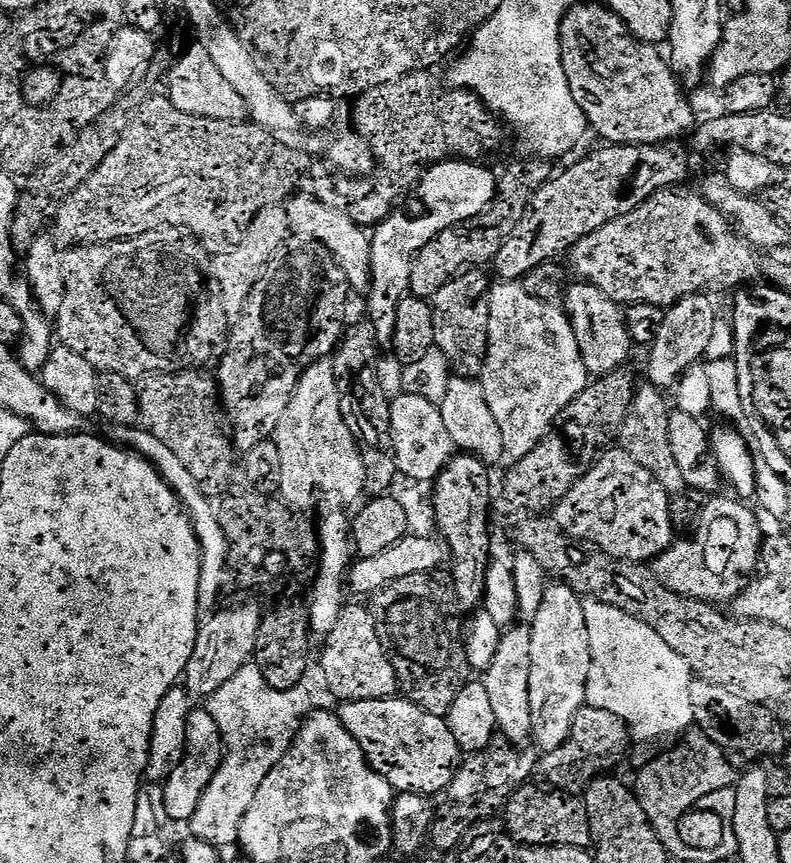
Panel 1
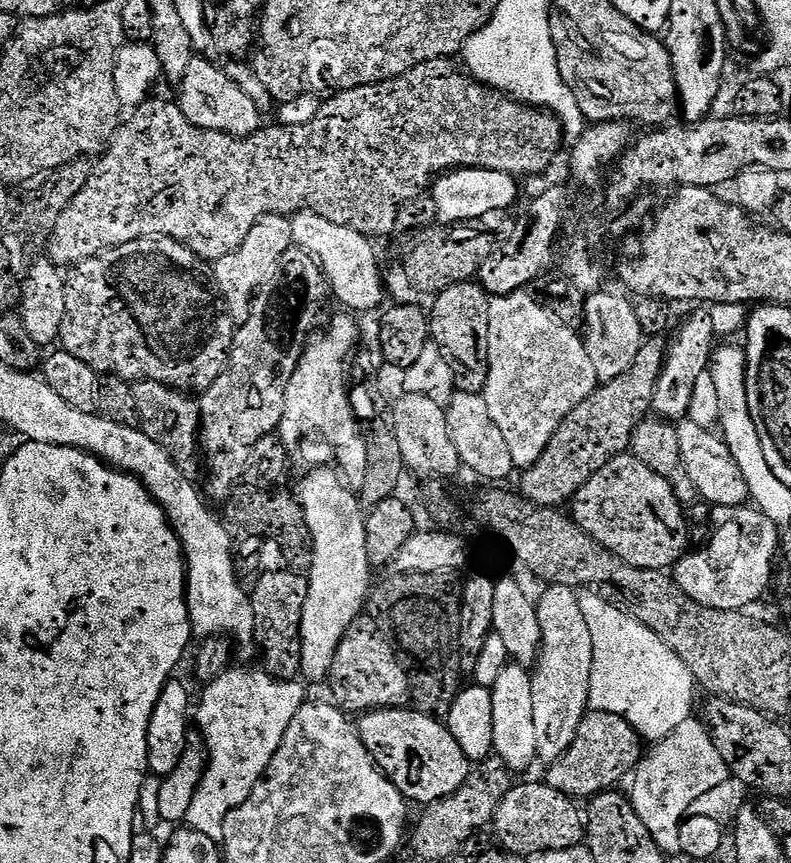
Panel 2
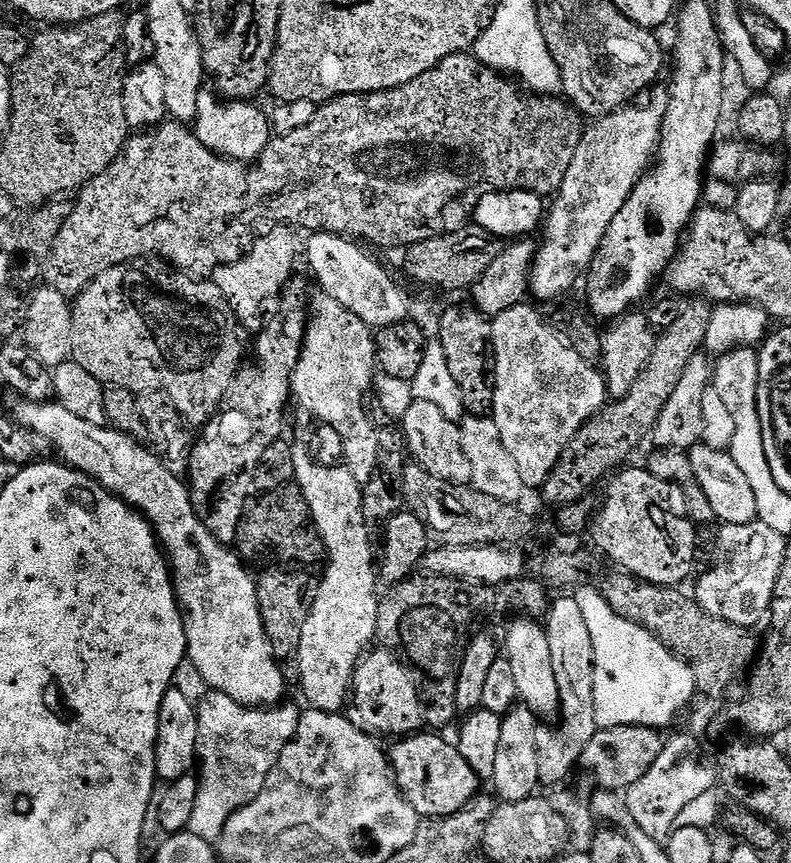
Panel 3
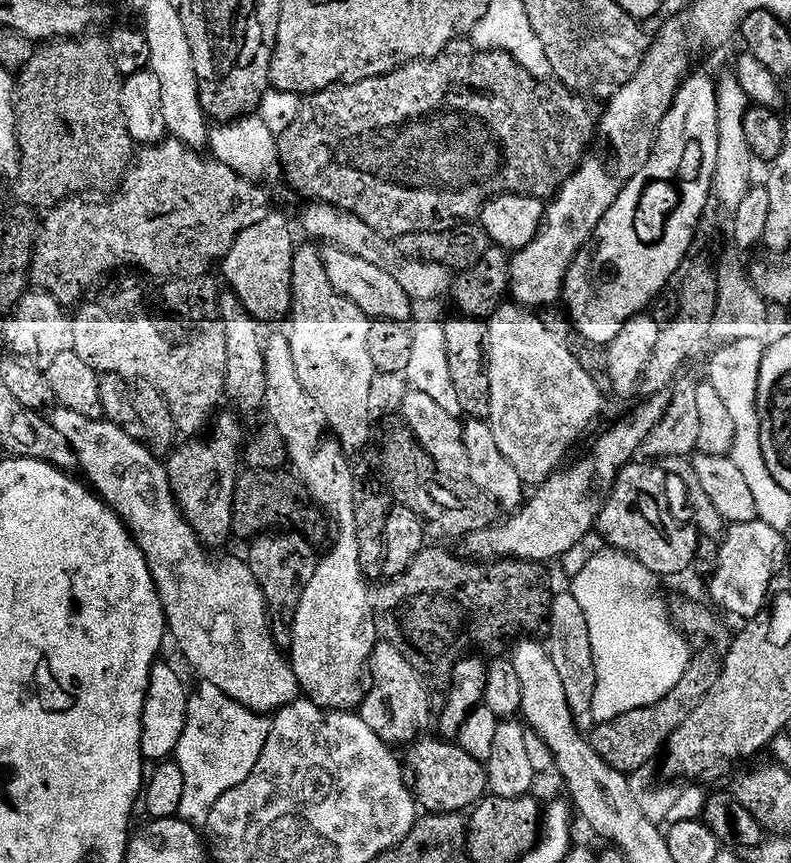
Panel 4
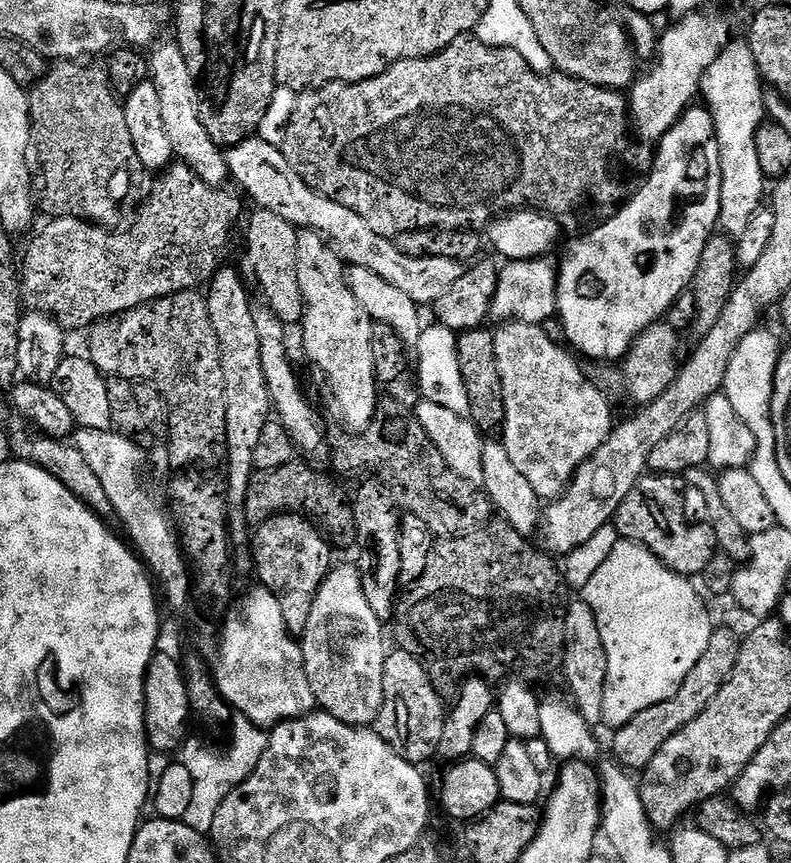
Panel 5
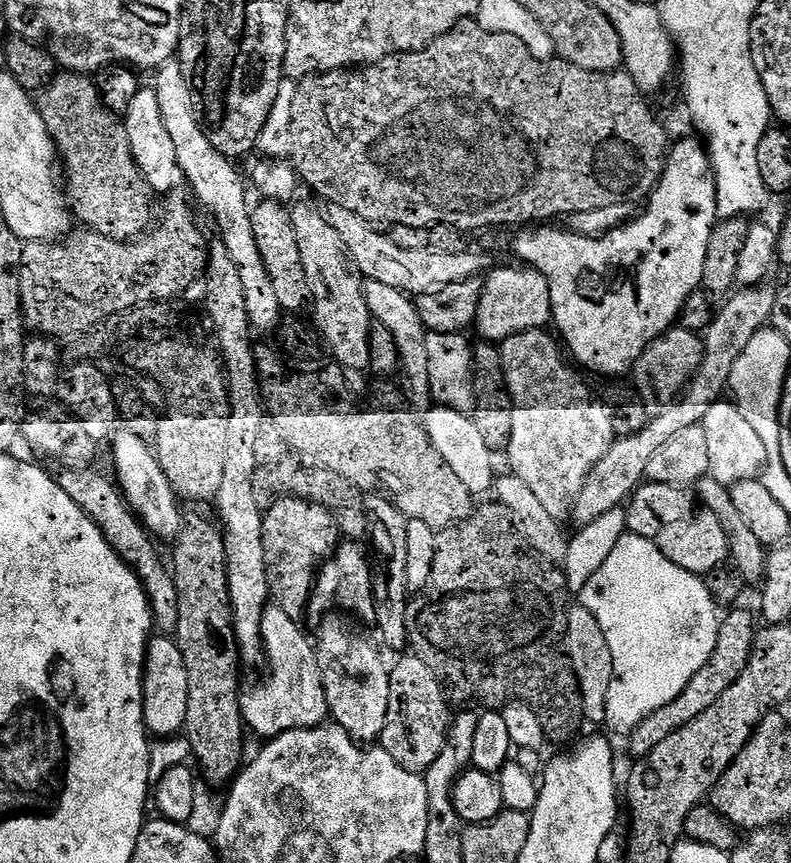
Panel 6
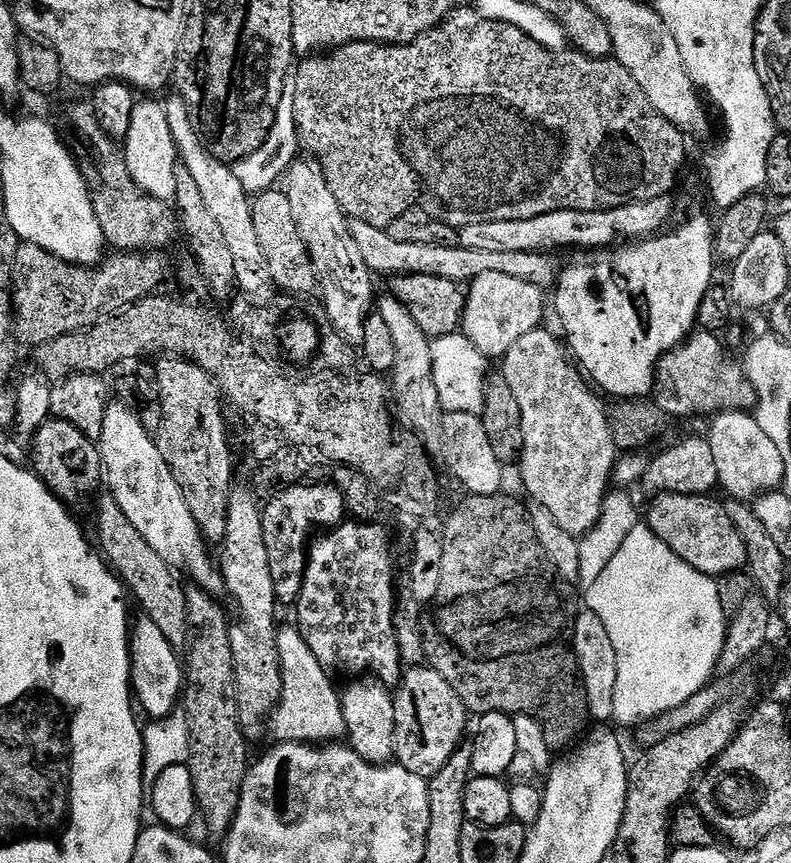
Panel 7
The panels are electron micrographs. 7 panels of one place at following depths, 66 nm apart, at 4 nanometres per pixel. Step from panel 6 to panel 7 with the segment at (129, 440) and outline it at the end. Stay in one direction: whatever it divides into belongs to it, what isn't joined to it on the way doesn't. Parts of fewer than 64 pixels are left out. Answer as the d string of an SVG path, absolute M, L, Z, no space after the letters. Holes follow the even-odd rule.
M119 402L109 403L106 418L102 426L102 434L98 441L100 458L104 462L107 491L122 506L126 518L136 527L138 534L146 538L147 544L158 553L158 558L166 562L177 573L189 576L191 583L205 592L220 594L225 591L224 575L221 574L217 561L211 556L210 545L200 532L198 522L194 522L194 514L190 514L190 506L186 506L186 498L182 498L182 490L178 482L174 482L174 474L170 474L170 466L160 453L160 445L142 426L142 422L132 408Z

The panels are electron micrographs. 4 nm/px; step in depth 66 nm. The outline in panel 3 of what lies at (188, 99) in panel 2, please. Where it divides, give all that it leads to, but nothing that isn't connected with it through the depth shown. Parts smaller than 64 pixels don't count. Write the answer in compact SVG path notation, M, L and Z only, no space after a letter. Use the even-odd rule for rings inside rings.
M201 90L198 94L194 131L210 151L241 162L250 162L259 157L274 136L268 125L268 116L262 109L255 108L248 100L221 98L212 90Z

